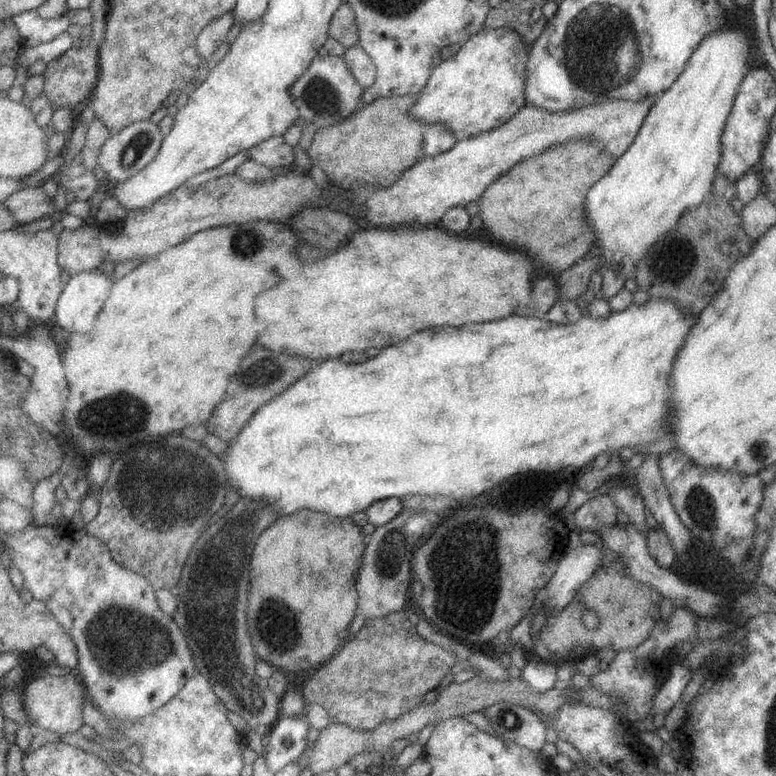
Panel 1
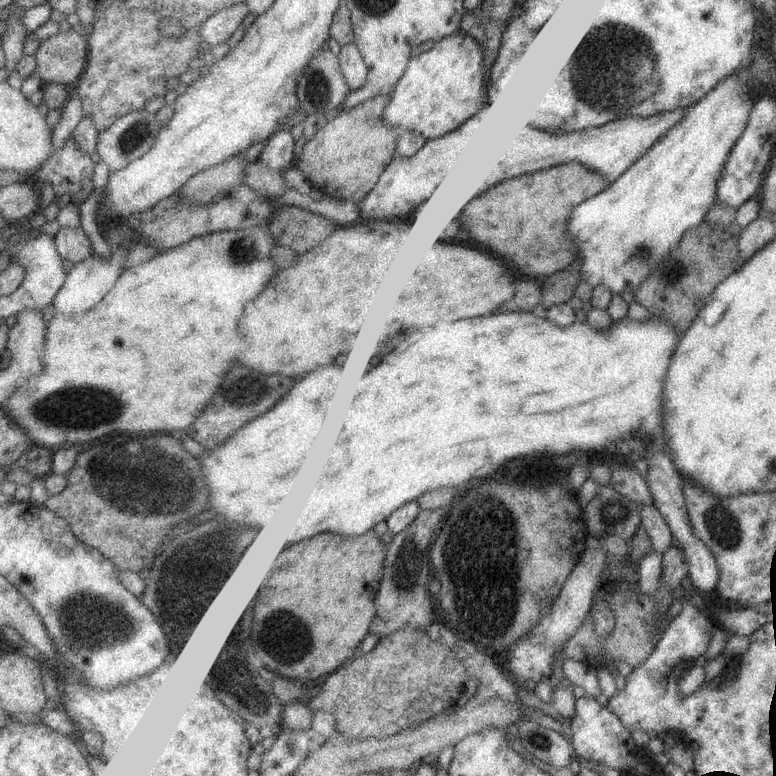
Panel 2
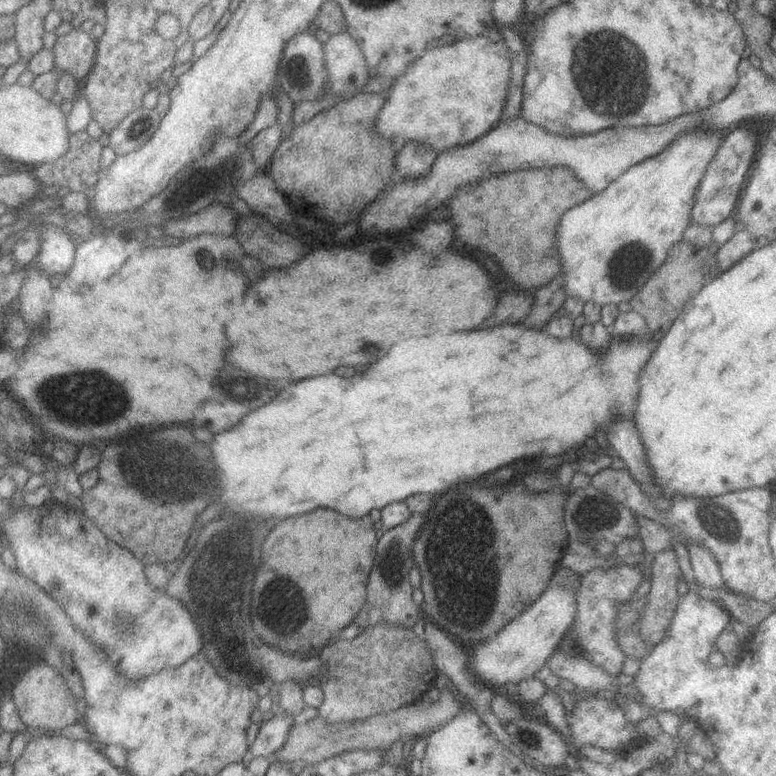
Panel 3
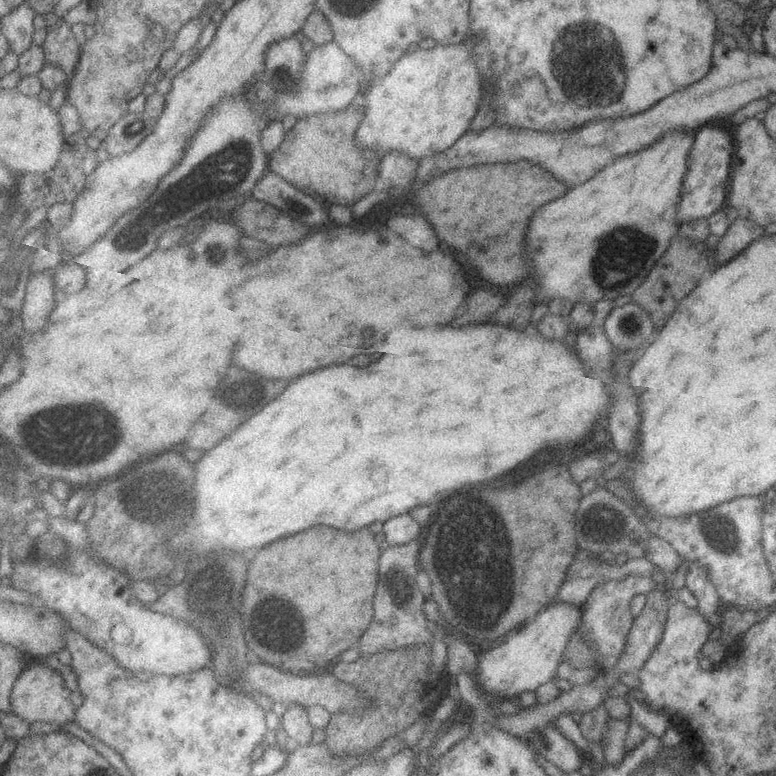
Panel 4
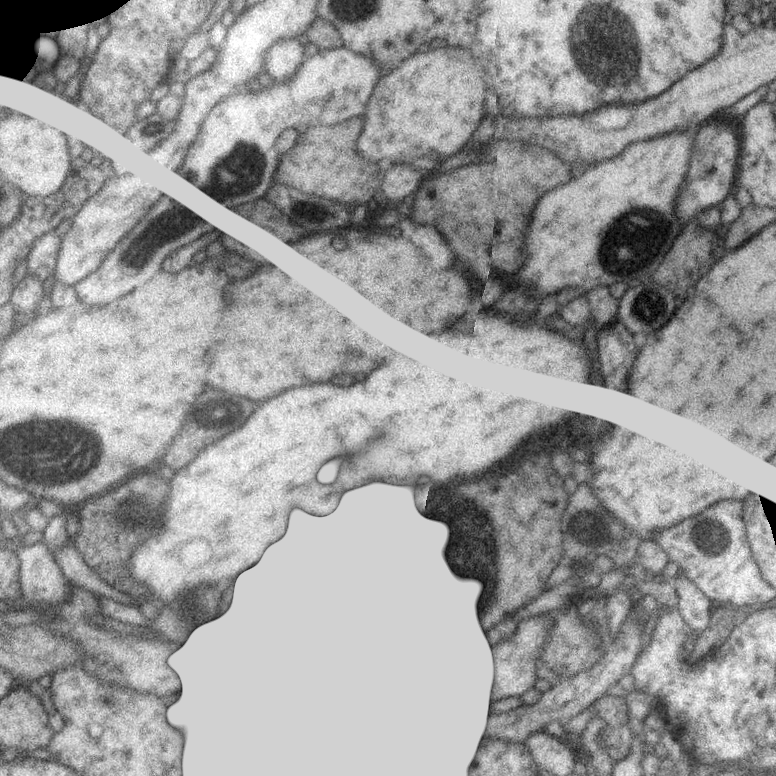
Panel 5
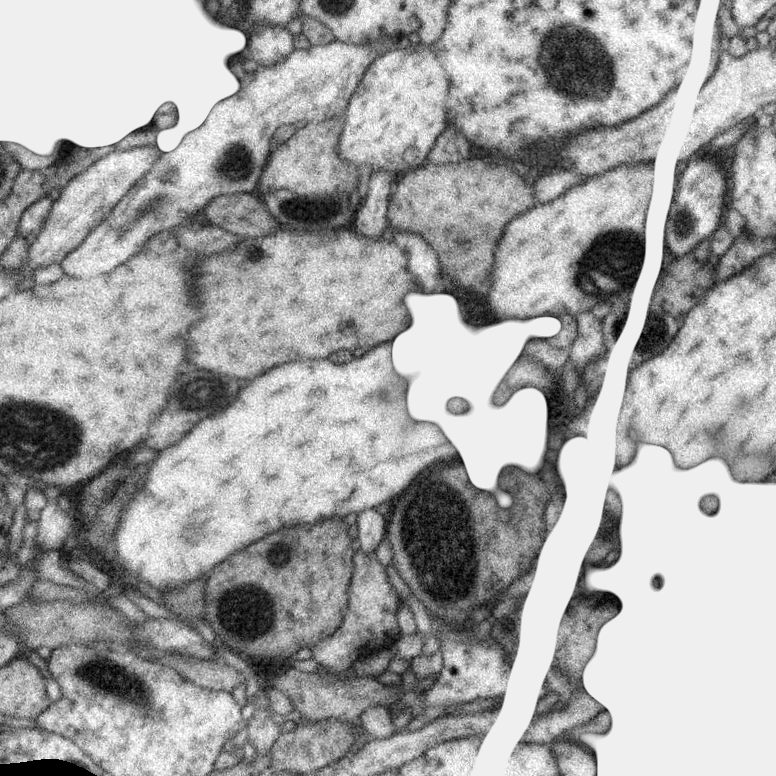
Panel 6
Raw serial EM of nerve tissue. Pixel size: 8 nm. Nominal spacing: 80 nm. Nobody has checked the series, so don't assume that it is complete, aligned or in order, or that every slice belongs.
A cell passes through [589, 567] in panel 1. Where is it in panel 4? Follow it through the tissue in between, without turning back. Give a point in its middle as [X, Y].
[533, 655]

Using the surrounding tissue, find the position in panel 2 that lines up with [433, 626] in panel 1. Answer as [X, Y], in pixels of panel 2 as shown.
[455, 634]

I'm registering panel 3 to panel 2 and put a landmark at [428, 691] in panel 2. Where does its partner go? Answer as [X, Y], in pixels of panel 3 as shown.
[406, 678]

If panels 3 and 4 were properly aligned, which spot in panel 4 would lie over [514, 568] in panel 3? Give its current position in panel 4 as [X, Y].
[531, 574]

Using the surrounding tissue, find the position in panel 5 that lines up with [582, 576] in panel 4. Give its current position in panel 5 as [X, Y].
[569, 576]

